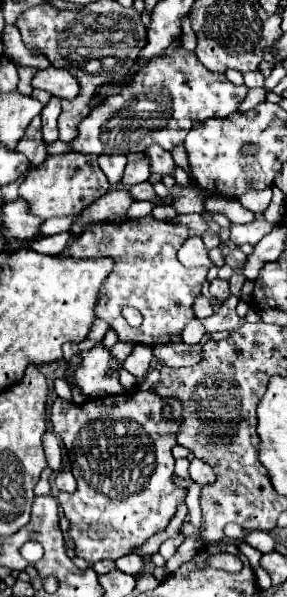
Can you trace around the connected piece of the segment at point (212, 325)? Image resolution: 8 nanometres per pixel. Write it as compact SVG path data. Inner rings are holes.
M230 296L224 302L220 314L214 314L214 316L201 320L206 333L212 334L218 331L232 332L232 330L236 330L240 326L240 318L236 314L236 302L238 302L238 298Z

